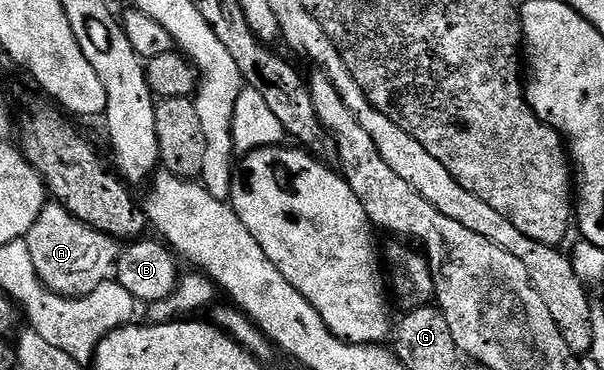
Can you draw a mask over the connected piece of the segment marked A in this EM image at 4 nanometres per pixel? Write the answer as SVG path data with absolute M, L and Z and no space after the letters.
M48 204L37 224L27 234L25 239L29 248L29 256L33 256L33 268L37 276L43 281L44 286L54 294L63 298L84 298L89 292L93 292L101 284L112 281L116 277L121 246L116 239L109 234L102 234L100 230L94 230L92 226L86 226L81 220L77 220L64 206Z

